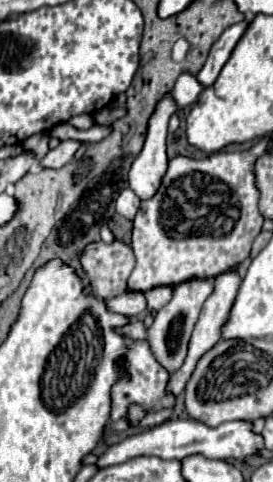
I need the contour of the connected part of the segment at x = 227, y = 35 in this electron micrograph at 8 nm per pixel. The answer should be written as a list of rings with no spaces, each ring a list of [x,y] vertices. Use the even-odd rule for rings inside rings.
[[[247,21],[231,25],[229,29],[223,31],[223,35],[221,35],[221,37],[217,39],[217,43],[211,47],[211,53],[209,53],[209,57],[207,57],[205,65],[203,65],[203,69],[197,73],[197,81],[199,81],[203,87],[209,87],[209,85],[215,83],[219,71],[221,71],[223,65],[227,63],[231,51],[235,49],[237,41],[239,41],[241,35],[245,33],[247,25],[249,25]]]

